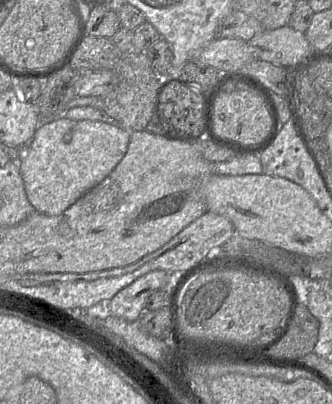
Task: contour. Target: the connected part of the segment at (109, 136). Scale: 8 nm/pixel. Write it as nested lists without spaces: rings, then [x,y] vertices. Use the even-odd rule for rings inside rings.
[[[56,119],[39,124],[18,160],[25,191],[35,210],[59,215],[100,184],[125,156],[131,133],[101,121]]]

